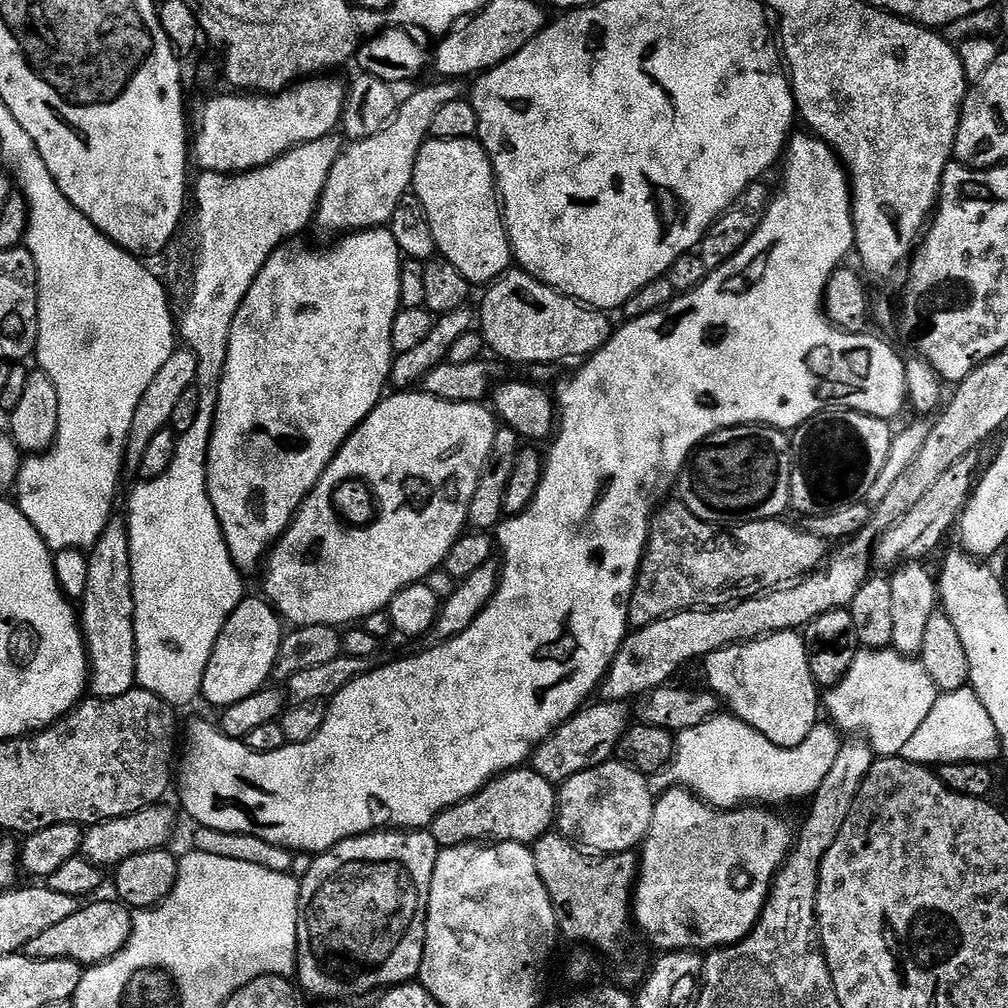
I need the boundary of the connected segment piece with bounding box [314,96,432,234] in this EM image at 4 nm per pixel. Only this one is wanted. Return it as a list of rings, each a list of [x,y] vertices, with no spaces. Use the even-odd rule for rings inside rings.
[[[418,97],[412,108],[416,111],[412,120],[392,120],[386,130],[349,143],[341,151],[320,195],[320,205],[316,207],[314,217],[315,227],[320,227],[324,232],[347,234],[391,225],[398,202],[409,195],[412,187],[420,145],[432,130],[432,112],[428,108],[427,98]]]

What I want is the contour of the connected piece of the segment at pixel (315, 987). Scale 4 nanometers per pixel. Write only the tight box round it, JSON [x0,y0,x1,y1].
[295,830,441,1000]

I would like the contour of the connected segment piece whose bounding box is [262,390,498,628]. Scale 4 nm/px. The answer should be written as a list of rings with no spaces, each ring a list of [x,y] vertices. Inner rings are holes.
[[[400,390],[391,396],[385,395],[381,399],[380,405],[370,413],[369,416],[358,425],[348,436],[348,440],[336,451],[336,456],[326,466],[318,486],[302,502],[302,506],[297,510],[292,518],[292,525],[280,535],[279,540],[272,545],[266,559],[262,564],[264,572],[264,592],[263,595],[274,605],[277,613],[285,621],[289,620],[289,625],[305,628],[306,626],[352,626],[363,620],[370,614],[382,612],[387,609],[391,602],[403,588],[411,584],[419,584],[443,565],[446,554],[454,546],[454,542],[465,531],[468,523],[468,511],[470,510],[470,498],[474,498],[474,490],[478,486],[478,478],[484,472],[484,463],[494,446],[494,434],[498,427],[498,420],[495,415],[483,403],[459,404],[458,402],[446,402],[433,396],[428,396],[422,390]],[[347,480],[362,480],[372,489],[372,495],[378,501],[378,511],[376,519],[367,528],[354,528],[344,523],[336,515],[336,509],[332,507],[332,495],[334,490],[342,482]]]

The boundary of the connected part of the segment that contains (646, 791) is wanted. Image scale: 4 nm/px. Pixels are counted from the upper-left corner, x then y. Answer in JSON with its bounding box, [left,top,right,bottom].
[558,762,657,854]

